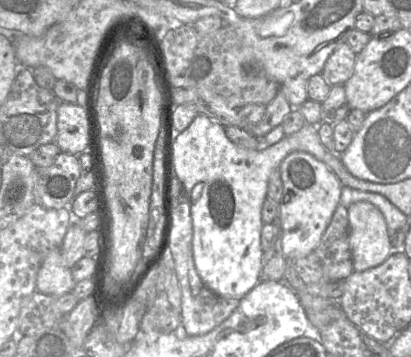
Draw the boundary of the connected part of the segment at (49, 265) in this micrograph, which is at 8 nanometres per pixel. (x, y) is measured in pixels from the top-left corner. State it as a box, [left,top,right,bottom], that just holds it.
[36,248,75,297]

